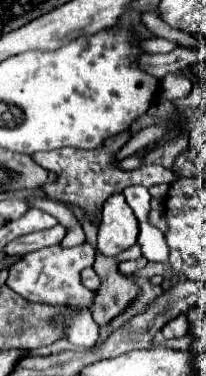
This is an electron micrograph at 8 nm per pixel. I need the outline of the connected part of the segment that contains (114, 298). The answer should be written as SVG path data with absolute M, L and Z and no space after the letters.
M138 243L116 257L96 254L93 268L100 276L100 287L96 289L90 311L98 325L106 325L112 317L124 311L126 305L138 295L138 287L132 283L132 279L120 275L117 267L122 261L136 260L141 257L142 253Z

